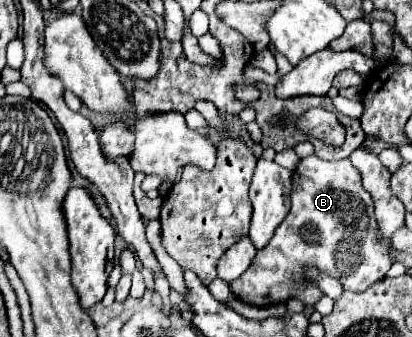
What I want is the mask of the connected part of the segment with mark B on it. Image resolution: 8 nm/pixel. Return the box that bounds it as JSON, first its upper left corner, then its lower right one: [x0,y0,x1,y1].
[230,156,392,316]

